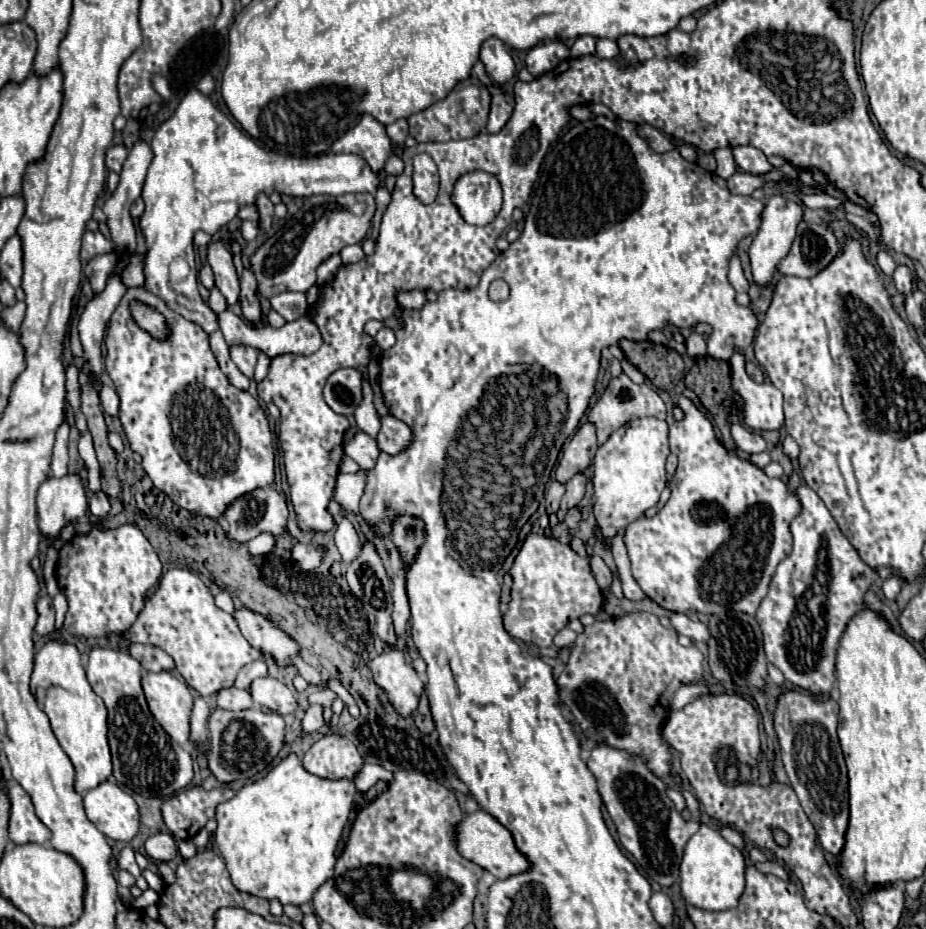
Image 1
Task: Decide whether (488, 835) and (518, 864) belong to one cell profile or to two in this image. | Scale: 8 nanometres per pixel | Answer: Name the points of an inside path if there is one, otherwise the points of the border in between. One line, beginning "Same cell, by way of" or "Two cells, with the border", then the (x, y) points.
Same cell, by way of (513, 865)

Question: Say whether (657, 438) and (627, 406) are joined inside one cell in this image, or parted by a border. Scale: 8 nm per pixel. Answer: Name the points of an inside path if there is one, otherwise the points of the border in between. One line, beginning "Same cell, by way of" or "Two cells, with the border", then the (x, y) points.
Two cells, with the border (598, 445), (604, 444), (615, 430), (629, 423), (632, 419), (646, 418)

